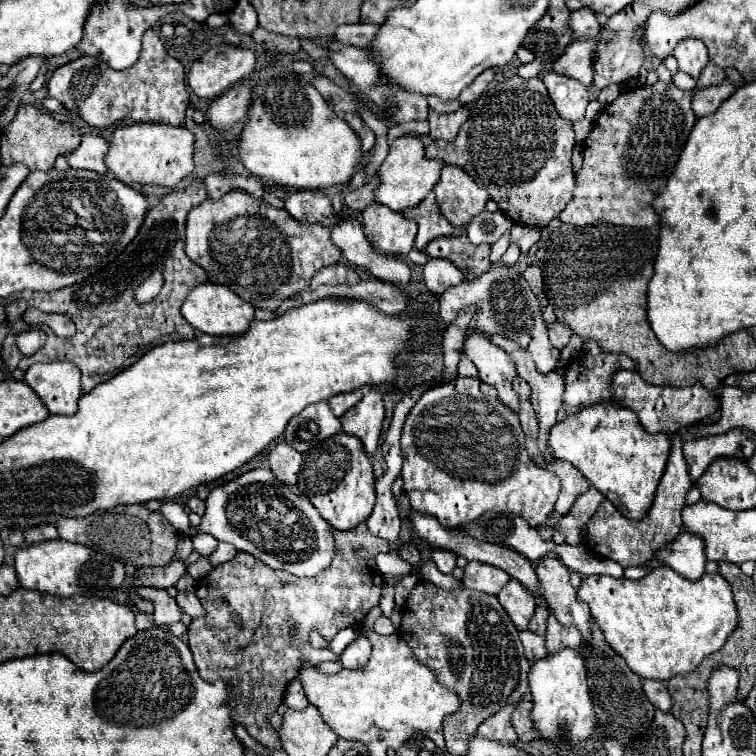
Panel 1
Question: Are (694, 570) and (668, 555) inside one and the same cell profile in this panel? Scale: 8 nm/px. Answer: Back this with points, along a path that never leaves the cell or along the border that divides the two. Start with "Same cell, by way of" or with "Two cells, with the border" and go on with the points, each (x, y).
Same cell, by way of (681, 563)

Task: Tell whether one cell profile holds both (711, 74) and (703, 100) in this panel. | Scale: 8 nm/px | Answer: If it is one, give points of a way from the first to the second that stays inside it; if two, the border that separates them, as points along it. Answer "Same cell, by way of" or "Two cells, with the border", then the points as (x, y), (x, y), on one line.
Two cells, with the border (695, 89), (704, 89), (709, 88), (714, 84), (721, 84), (722, 80), (725, 80), (727, 78)

